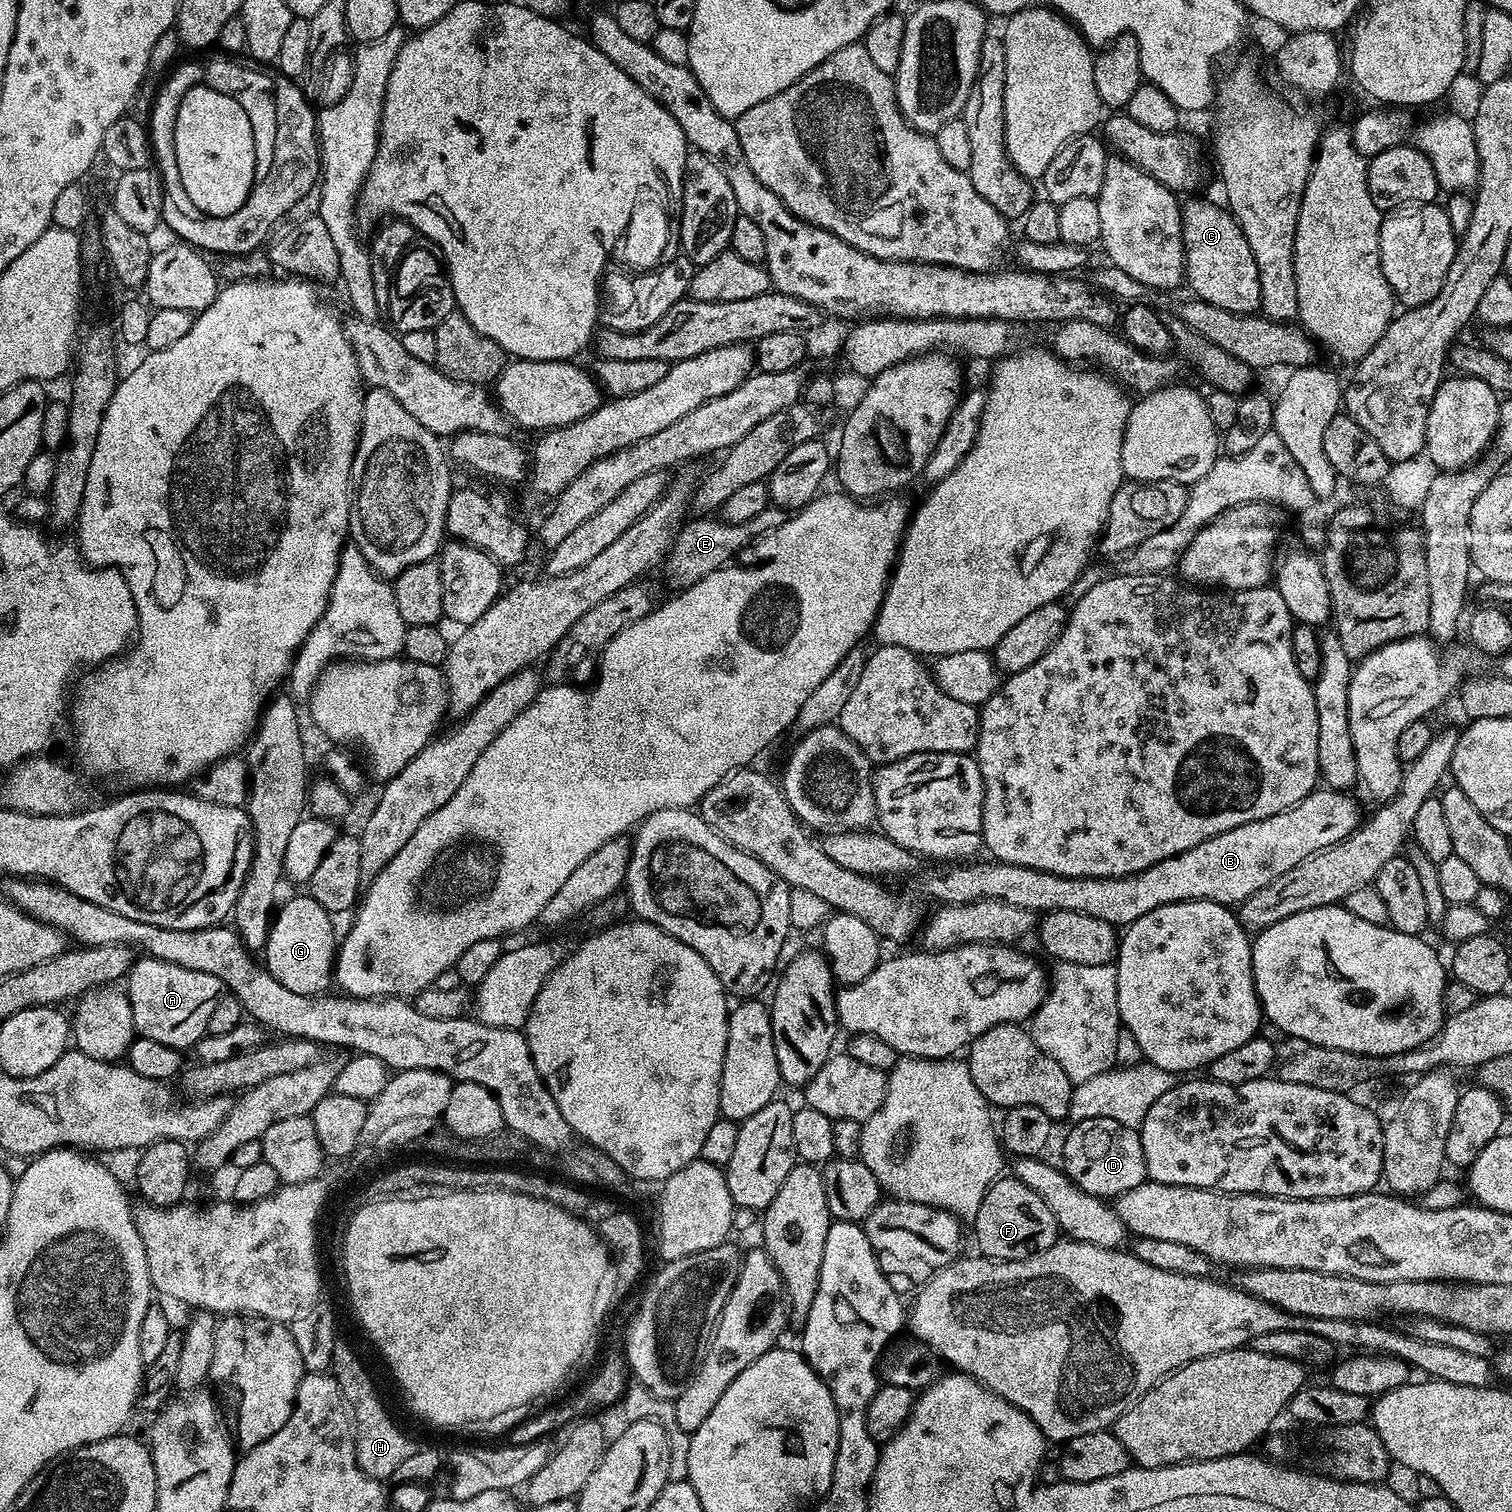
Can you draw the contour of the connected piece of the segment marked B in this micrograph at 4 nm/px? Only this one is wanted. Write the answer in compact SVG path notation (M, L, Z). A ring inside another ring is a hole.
M1317 787L1294 806L1270 818L1234 826L1234 830L1206 838L1206 842L1198 842L1198 846L1190 846L1190 850L1182 854L1154 862L1154 866L1129 876L1097 880L1089 876L1070 878L1028 866L970 862L926 877L924 892L936 900L937 905L1001 900L1037 914L1074 910L1078 914L1090 914L1090 918L1102 918L1102 922L1110 922L1113 926L1133 924L1142 914L1158 910L1158 906L1183 900L1209 900L1239 906L1250 894L1258 894L1258 890L1270 886L1274 878L1298 866L1298 862L1342 842L1360 827L1360 808L1348 795L1344 790Z

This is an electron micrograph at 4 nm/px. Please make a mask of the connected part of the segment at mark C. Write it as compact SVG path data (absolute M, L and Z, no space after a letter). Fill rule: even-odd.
M1192 200L1183 205L1180 213L1180 226L1184 239L1184 278L1187 287L1192 287L1191 295L1197 300L1204 300L1222 310L1232 311L1236 315L1250 316L1260 312L1262 286L1258 282L1258 262L1246 242L1246 234L1238 226L1227 207L1211 204L1208 200Z

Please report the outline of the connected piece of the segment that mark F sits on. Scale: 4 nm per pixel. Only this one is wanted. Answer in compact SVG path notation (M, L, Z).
M1012 1174L1001 1175L999 1180L993 1181L990 1190L982 1196L982 1206L978 1206L978 1214L971 1221L970 1228L976 1231L975 1251L990 1260L1025 1260L1027 1256L1045 1252L1058 1239L1056 1219L1054 1214L1050 1214L1050 1206L1046 1206L1046 1202L1042 1202L1026 1182L1017 1180Z

